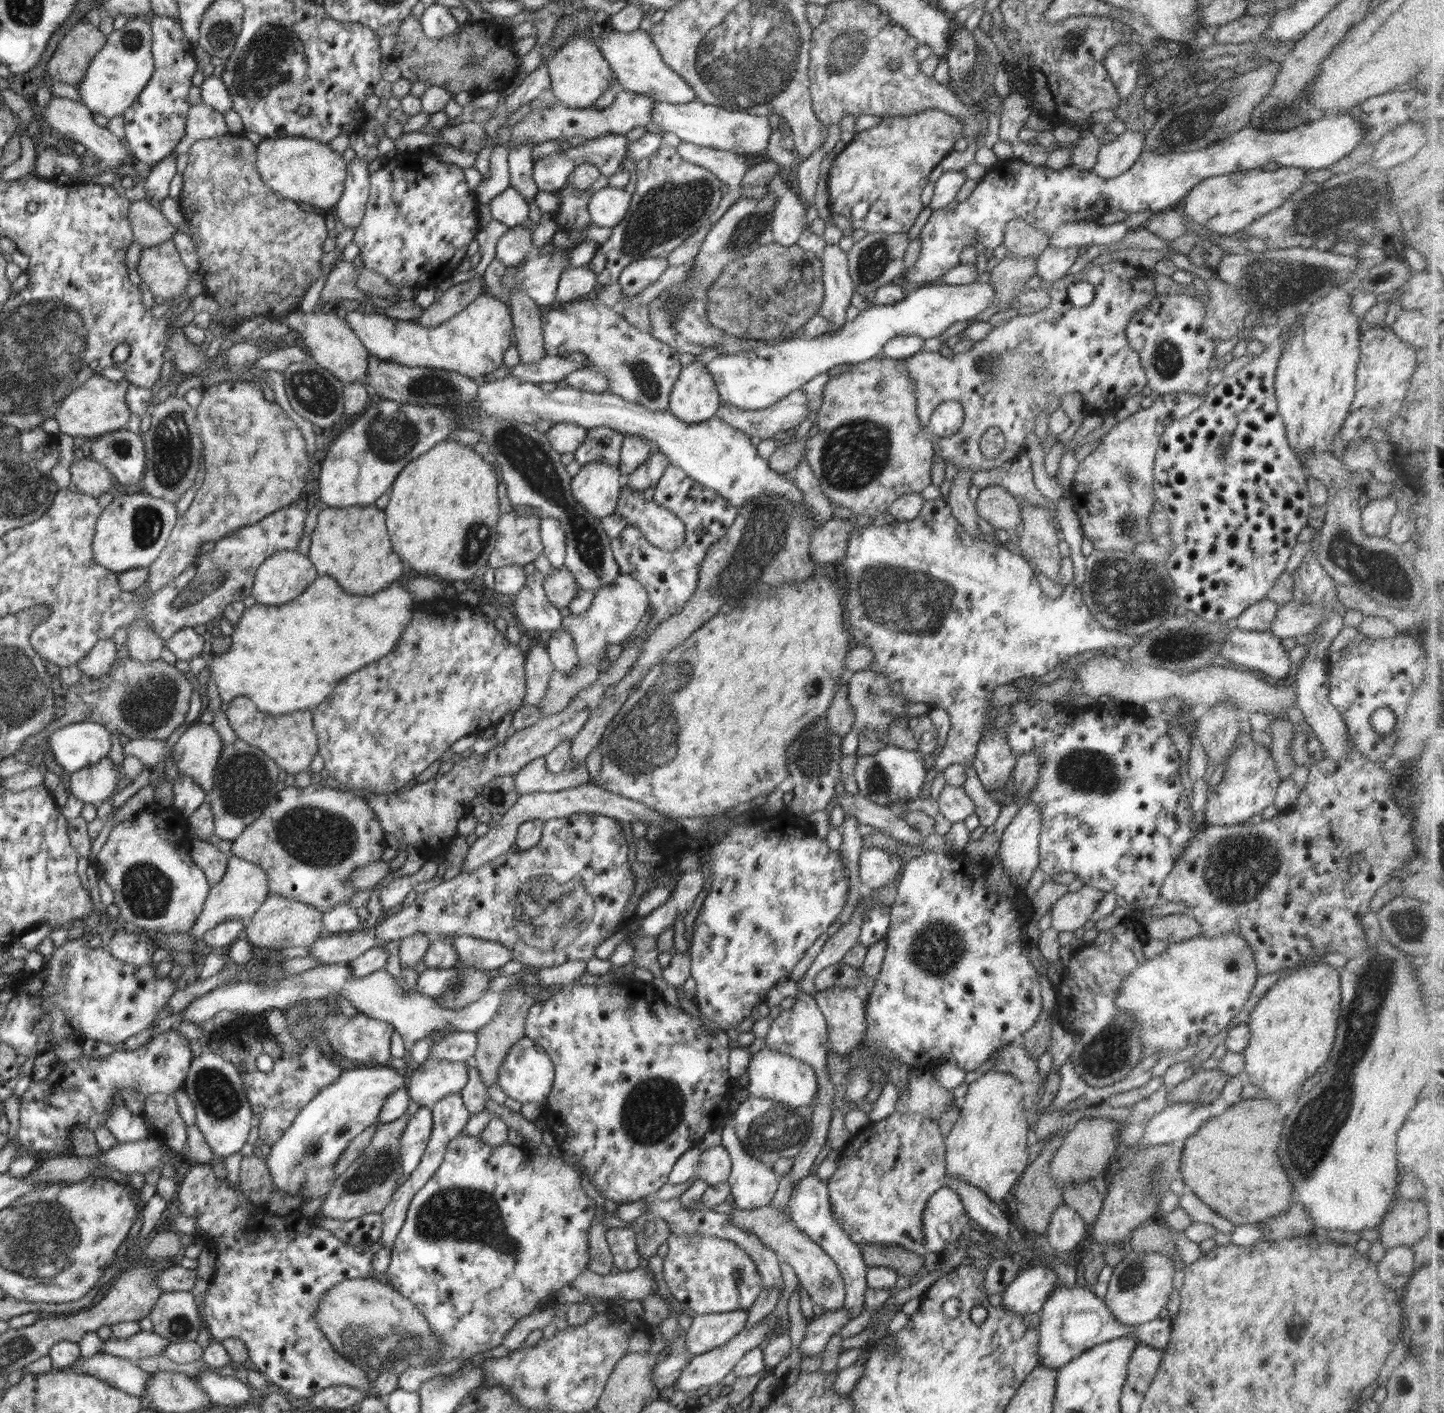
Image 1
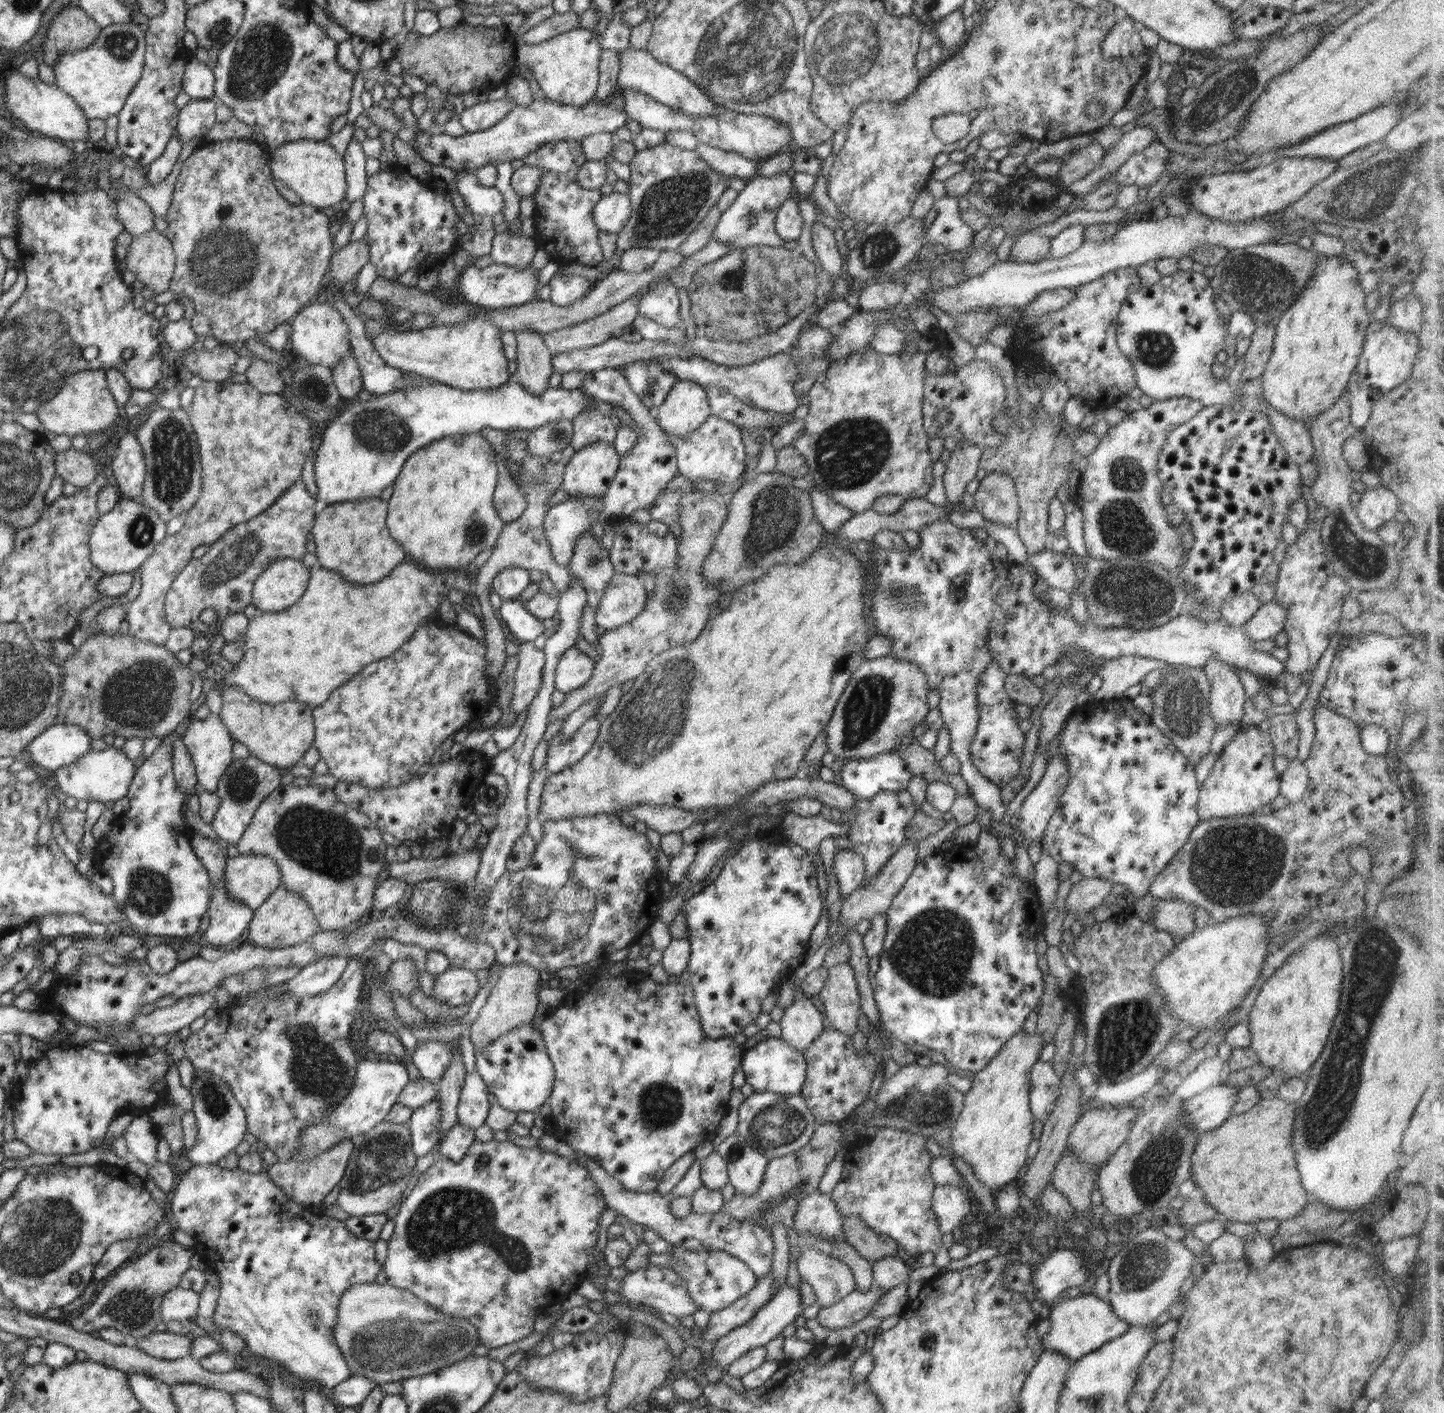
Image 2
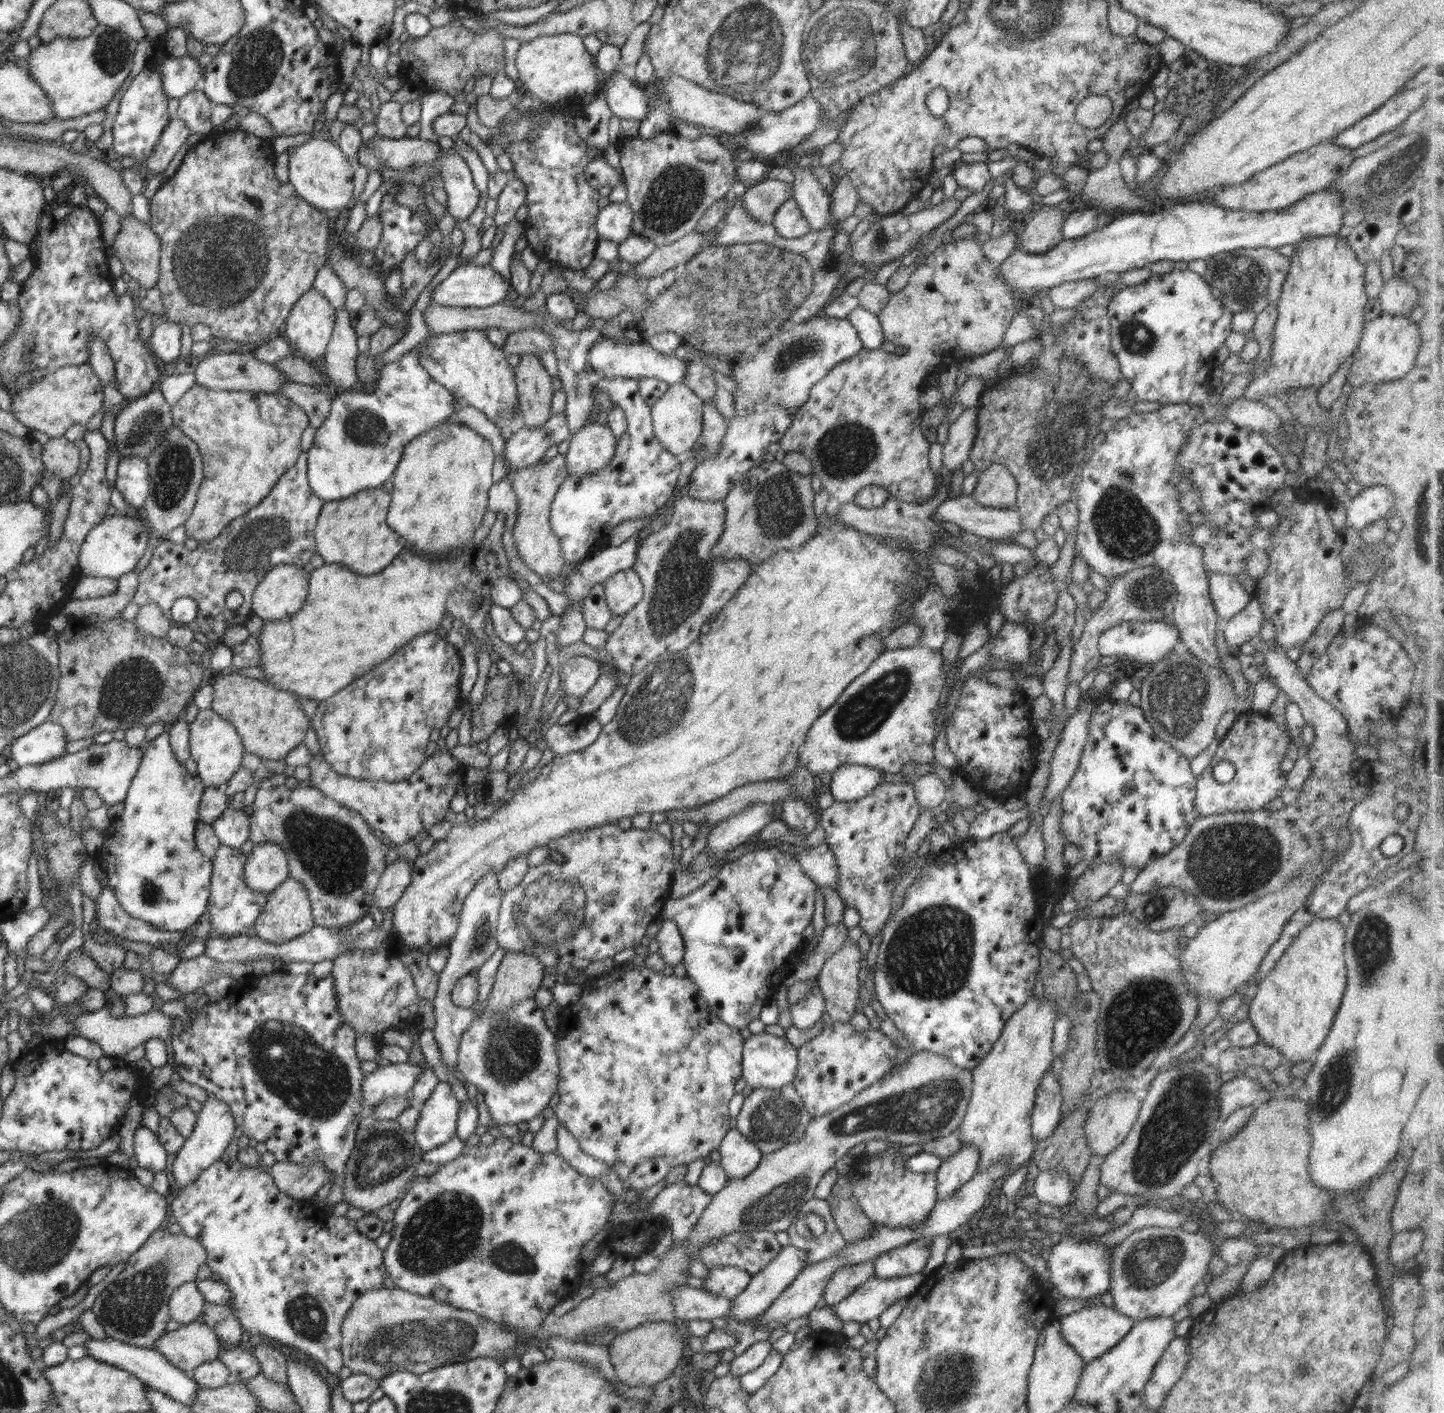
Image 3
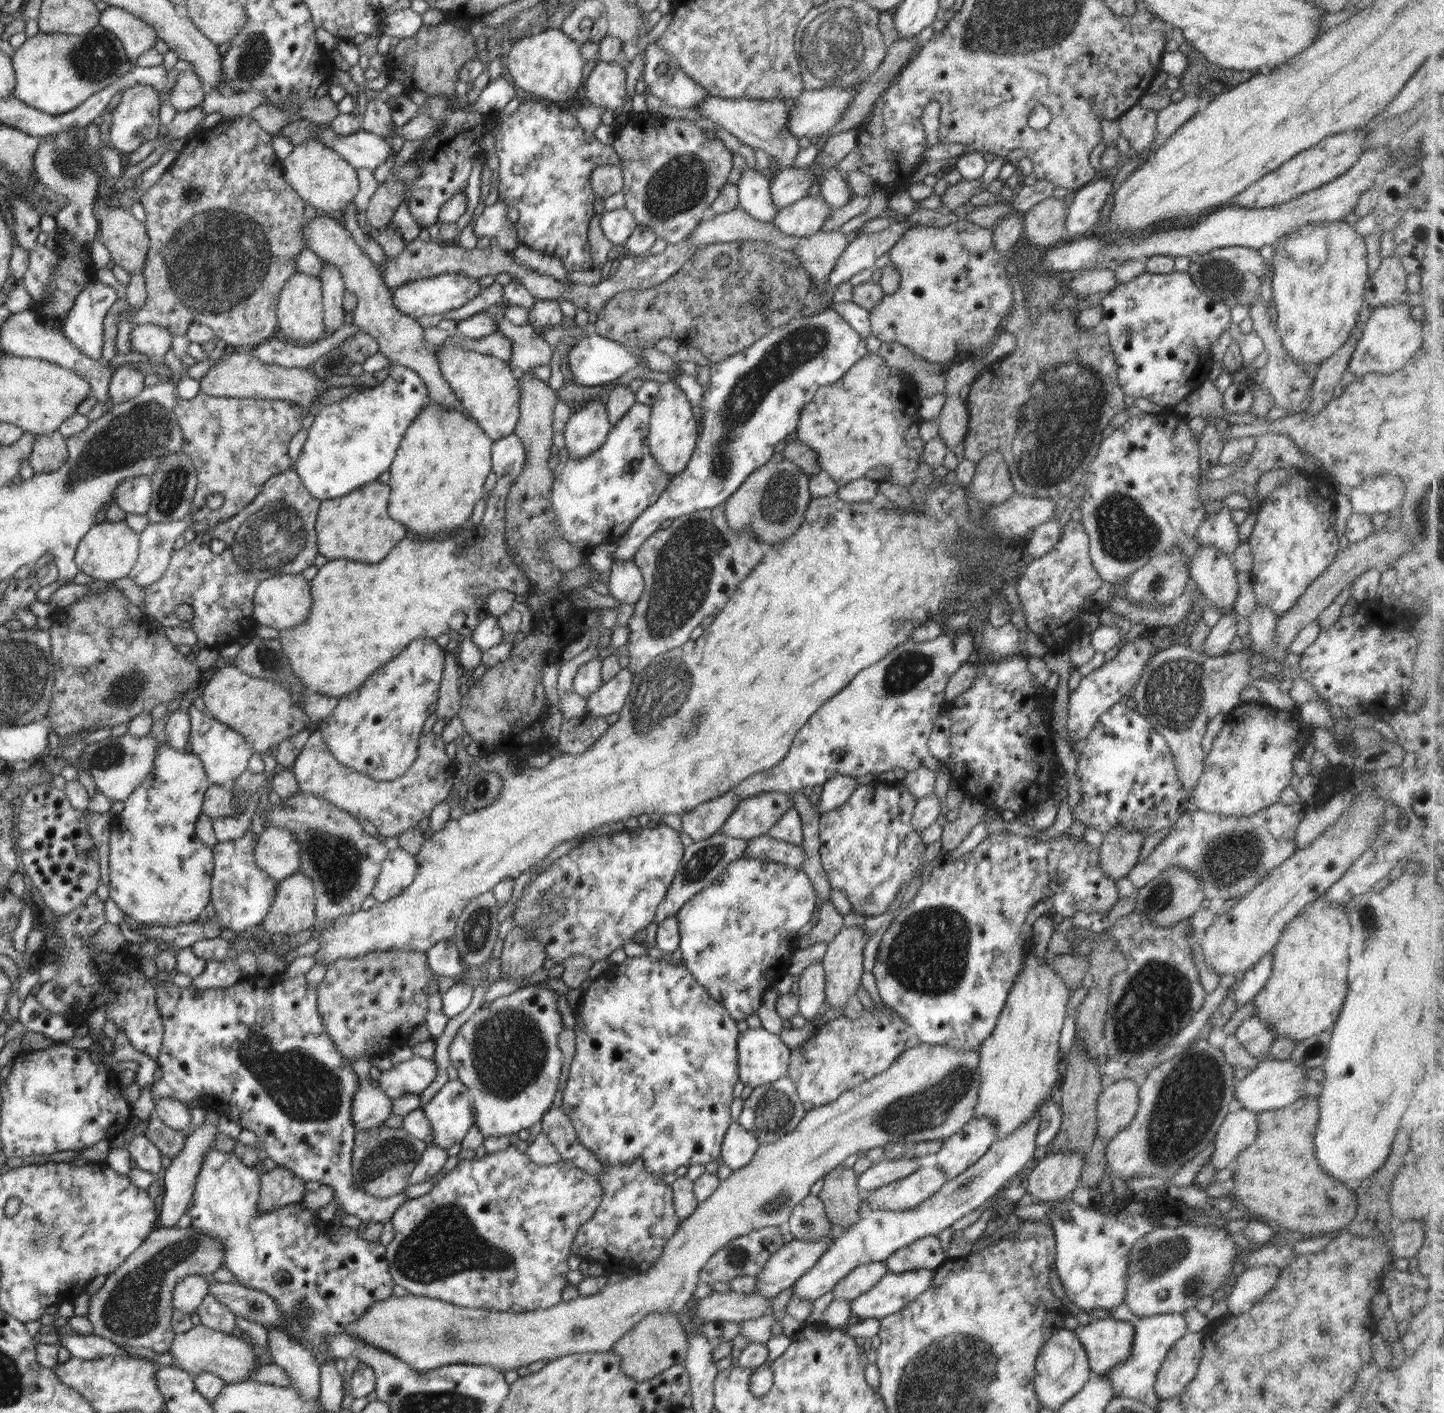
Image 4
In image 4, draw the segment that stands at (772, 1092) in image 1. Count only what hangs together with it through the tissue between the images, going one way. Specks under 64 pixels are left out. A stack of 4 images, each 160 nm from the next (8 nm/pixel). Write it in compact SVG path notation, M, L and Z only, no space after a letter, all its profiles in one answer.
M748 1028L737 1041L739 1080L753 1089L787 1076L791 1050L778 1035Z

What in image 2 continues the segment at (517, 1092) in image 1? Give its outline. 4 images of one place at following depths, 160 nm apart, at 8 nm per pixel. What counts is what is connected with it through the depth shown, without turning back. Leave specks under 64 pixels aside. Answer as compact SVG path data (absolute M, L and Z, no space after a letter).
M533 1022L506 1032L494 1043L482 1047L482 1050L475 1050L475 1056L476 1073L486 1084L487 1091L496 1096L500 1106L518 1113L545 1112L545 1105L555 1081L555 1067Z

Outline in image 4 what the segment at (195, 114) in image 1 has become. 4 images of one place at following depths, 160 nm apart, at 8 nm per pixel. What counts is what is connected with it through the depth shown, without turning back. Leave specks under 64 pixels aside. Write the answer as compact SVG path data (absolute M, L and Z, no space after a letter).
M183 71L178 73L173 89L166 101L170 102L177 112L188 112L200 106L207 91L194 73Z

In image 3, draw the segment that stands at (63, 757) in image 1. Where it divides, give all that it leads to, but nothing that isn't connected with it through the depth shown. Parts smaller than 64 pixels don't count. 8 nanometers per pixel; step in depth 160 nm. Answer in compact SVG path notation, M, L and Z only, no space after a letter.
M48 720L14 739L8 754L20 767L44 764L65 755L67 742L64 728Z

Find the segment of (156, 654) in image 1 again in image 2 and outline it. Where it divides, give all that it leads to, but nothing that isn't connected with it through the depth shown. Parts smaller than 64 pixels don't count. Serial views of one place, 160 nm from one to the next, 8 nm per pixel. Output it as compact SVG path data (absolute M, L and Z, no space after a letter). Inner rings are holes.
M204 381L195 388L192 403L187 410L191 426L199 444L200 456L202 456L202 468L204 468L204 480L202 480L202 492L194 507L186 515L186 522L174 536L167 535L162 543L157 546L156 552L148 556L148 560L142 563L140 594L125 612L125 620L128 622L129 634L137 639L164 646L168 640L171 626L165 617L165 596L169 592L172 582L182 572L182 568L192 558L192 551L202 545L210 546L218 541L226 531L238 524L250 522L252 518L262 514L266 508L283 493L291 484L301 480L302 465L310 456L314 425L306 417L304 412L293 407L288 400L279 394L262 394L251 383L233 383L230 381L214 382ZM214 448L222 450L222 456L216 458L212 454Z

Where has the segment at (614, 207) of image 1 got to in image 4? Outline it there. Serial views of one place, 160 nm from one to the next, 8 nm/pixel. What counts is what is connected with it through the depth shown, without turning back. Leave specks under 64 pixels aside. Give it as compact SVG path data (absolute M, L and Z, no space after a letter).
M626 207L606 211L600 217L603 235L615 246L621 248L634 232L637 222Z

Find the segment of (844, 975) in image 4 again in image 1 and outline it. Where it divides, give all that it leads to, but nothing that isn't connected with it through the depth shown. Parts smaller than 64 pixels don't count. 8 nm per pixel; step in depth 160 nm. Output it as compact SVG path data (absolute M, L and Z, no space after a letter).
M842 985L816 993L815 1002L828 1026L829 1050L840 1058L854 1052L866 1035L866 1002L861 995L861 991Z

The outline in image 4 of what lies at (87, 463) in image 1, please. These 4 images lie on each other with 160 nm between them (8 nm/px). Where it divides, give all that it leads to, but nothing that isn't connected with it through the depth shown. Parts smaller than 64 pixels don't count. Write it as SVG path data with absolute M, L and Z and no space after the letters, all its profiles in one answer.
M54 431L39 435L34 441L29 463L35 473L49 473L58 470L68 456L65 437Z

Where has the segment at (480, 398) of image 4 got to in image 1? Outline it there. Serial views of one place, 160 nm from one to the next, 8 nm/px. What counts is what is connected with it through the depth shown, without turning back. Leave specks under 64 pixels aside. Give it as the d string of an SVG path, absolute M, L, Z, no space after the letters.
M483 292L465 310L434 328L415 324L412 320L390 319L381 311L371 309L365 313L348 312L344 320L370 355L402 366L451 370L481 385L487 374L504 365L503 356L511 345L510 336L514 330L511 318L512 314L505 302Z

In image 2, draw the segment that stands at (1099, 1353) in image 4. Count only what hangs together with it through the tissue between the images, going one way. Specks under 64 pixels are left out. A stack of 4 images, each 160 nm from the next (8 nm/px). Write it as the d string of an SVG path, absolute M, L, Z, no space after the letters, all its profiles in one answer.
M1094 1293L1079 1294L1077 1297L1052 1305L1049 1314L1050 1330L1042 1338L1044 1349L1062 1353L1074 1362L1089 1352L1098 1350L1103 1344L1122 1336L1129 1330L1130 1324L1121 1319L1106 1299L1098 1298Z

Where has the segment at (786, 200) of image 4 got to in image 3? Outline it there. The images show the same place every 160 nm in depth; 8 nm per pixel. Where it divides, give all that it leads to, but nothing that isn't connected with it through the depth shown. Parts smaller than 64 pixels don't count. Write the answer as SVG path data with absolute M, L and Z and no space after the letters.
M765 178L750 187L741 197L742 206L759 223L772 224L775 212L792 198L791 186L780 180Z

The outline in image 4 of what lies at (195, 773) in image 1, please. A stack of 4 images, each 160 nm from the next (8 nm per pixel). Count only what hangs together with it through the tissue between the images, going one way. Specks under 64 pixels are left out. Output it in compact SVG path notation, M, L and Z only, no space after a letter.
M190 708L191 733L189 734L192 753L201 761L213 785L229 786L238 778L249 765L250 757L253 755L253 748L246 739L227 724L220 722L206 710Z

